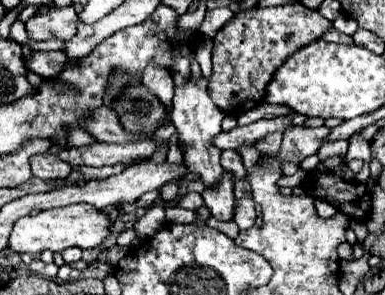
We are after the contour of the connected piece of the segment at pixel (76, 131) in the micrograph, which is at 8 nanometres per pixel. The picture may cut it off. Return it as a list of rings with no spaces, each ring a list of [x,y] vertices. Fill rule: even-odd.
[[[67,127],[69,131],[67,147],[81,147],[96,142],[87,132],[79,127]]]

